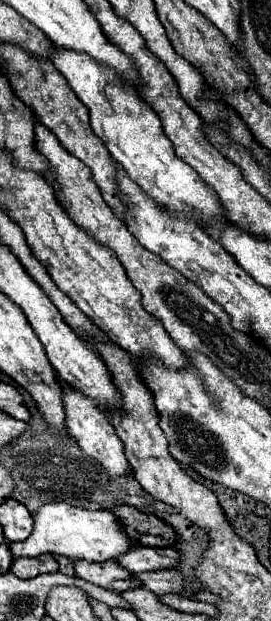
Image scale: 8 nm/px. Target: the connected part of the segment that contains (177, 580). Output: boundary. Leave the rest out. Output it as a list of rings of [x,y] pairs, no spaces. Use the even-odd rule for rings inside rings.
[[[157,570],[157,572],[141,572],[135,574],[137,580],[141,580],[141,584],[145,588],[149,588],[153,594],[161,596],[167,592],[183,592],[183,582],[181,576],[175,570]]]

